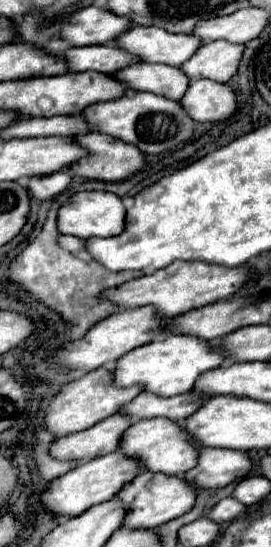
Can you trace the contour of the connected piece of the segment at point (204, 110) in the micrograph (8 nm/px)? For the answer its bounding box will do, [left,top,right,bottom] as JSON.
[182,79,238,123]

